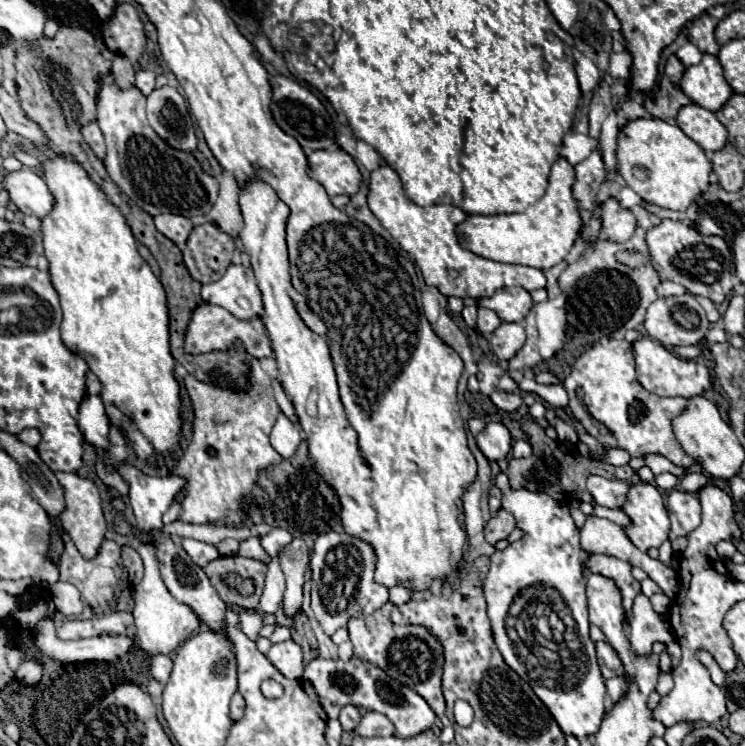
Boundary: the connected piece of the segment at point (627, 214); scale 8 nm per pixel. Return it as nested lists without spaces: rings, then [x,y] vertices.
[[[610,197],[604,201],[604,211],[602,211],[602,231],[608,235],[610,241],[622,243],[632,237],[636,229],[636,217],[632,211],[620,207],[620,203]]]

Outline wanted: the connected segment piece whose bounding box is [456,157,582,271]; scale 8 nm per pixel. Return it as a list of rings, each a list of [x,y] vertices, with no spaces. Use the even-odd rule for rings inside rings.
[[[560,157],[552,165],[548,189],[544,197],[540,197],[524,213],[468,215],[468,219],[456,229],[460,243],[468,251],[480,257],[492,259],[492,261],[518,263],[518,265],[528,265],[528,267],[536,267],[542,271],[558,265],[572,249],[576,237],[580,235],[580,227],[582,227],[578,203],[572,195],[574,181],[576,181],[574,167],[564,157]]]

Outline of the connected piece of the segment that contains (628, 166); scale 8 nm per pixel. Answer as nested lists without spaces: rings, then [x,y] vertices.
[[[636,119],[626,123],[618,135],[616,157],[620,163],[618,173],[626,185],[644,201],[666,209],[686,211],[710,185],[710,159],[706,157],[704,149],[684,135],[676,123],[662,119]]]

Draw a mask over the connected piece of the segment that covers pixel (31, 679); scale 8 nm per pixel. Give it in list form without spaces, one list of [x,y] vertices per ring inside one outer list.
[[[36,659],[24,661],[24,663],[18,667],[16,677],[18,677],[18,681],[22,681],[22,683],[28,685],[28,687],[38,685],[40,679],[42,679],[42,663],[36,661]]]

